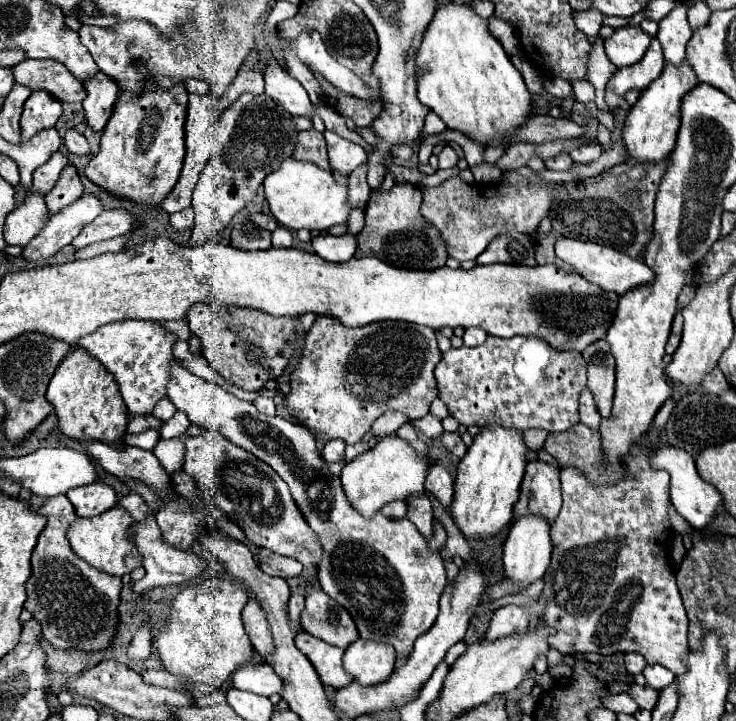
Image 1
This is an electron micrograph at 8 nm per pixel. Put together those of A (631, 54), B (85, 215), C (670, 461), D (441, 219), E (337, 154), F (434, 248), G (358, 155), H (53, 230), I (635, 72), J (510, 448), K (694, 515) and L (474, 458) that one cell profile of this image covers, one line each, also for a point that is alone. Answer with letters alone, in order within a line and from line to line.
A
B H
C K
D
E G
F
I
J L

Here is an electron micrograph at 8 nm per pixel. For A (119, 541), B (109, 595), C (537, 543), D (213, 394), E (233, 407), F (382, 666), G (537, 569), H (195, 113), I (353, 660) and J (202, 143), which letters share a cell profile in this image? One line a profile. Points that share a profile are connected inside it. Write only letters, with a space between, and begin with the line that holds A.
A
B
C G
D E
F I
H J

